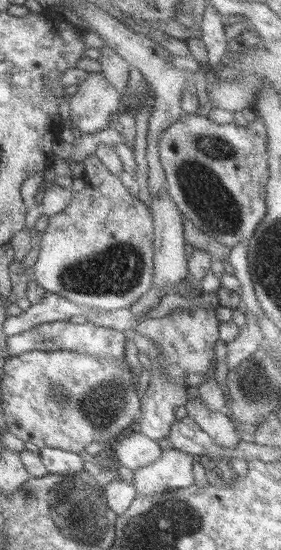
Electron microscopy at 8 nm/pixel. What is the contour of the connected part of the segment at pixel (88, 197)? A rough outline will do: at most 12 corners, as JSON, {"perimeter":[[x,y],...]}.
{"perimeter":[[89,154],[31,278],[96,310],[153,279],[152,219]]}

